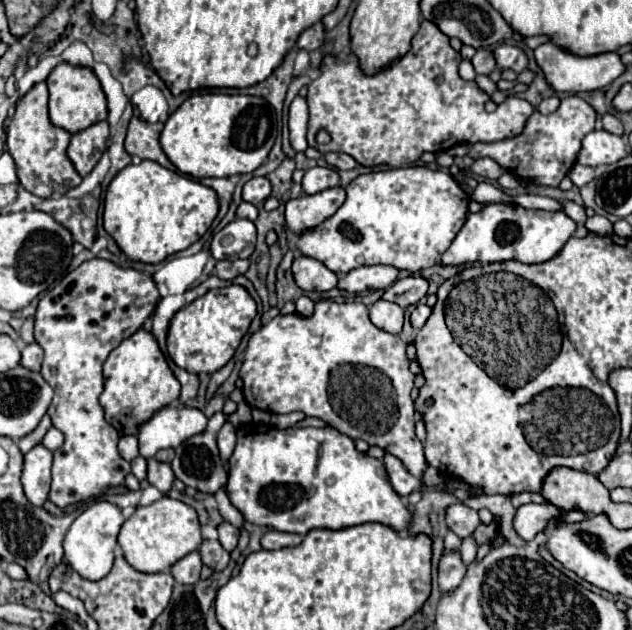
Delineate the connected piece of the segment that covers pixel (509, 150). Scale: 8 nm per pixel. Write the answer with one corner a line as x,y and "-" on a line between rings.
567,96
561,100
561,106
549,114
543,116
541,112
533,112
533,116
527,120
523,134
499,142
479,142
473,144
471,158
483,158
489,156
509,172
517,174
521,180
533,180
533,184
541,186
559,186
561,178
571,170
575,164
575,158
581,150
581,140
585,134
589,134
595,128
595,110
579,96

